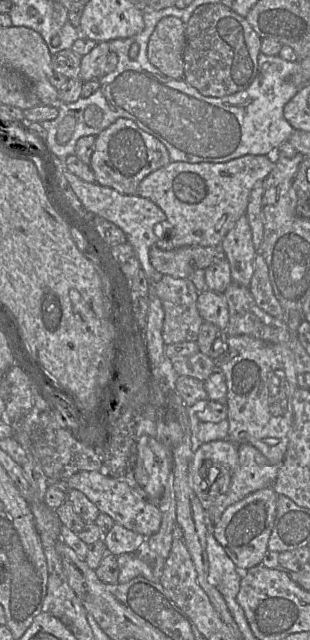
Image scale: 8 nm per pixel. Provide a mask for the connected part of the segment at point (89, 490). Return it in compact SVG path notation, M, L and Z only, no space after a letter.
M105 470L80 471L80 472L77 472L76 474L74 474L74 475L70 476L68 479L66 479L66 486L67 486L68 490L76 489L76 490L79 490L82 493L84 493L85 496L99 509L99 511L101 513L107 514L108 516L110 516L114 520L115 523L118 523L118 524L124 526L125 528L127 528L131 531L134 531L134 532L136 532L138 534L141 534L145 537L150 537L151 535L155 534L160 528L160 525L161 525L161 512L160 512L160 510L157 506L157 502L153 501L153 500L149 500L145 496L145 494L142 492L140 487L135 483L135 481L134 481L134 470L133 470L133 480L129 479L127 477L113 477L113 476L109 475Z

